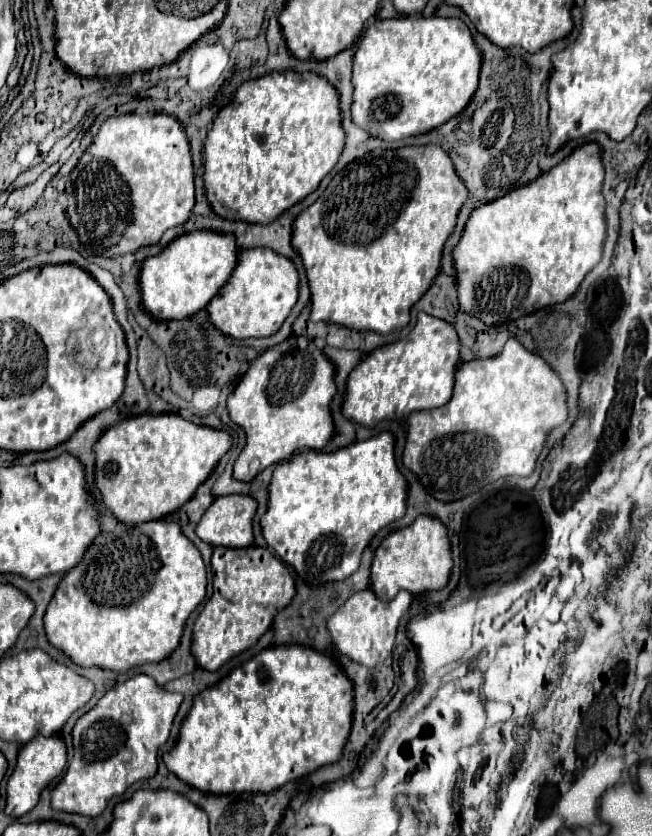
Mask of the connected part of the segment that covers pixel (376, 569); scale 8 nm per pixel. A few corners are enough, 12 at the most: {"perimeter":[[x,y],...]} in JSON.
{"perimeter":[[419,515],[387,535],[371,591],[439,591],[453,567],[447,527]]}

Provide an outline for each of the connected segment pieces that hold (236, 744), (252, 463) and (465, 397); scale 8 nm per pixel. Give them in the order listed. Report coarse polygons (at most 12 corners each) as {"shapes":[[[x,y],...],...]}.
{"shapes":[[[269,647],[195,695],[163,761],[267,793],[339,761],[351,681]],[[311,339],[263,351],[227,397],[251,481],[333,435],[333,365]],[[511,337],[407,419],[439,501],[529,477],[567,419],[551,365]]]}

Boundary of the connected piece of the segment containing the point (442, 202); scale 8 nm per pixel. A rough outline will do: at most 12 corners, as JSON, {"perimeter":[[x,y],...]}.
{"perimeter":[[439,145],[371,151],[293,221],[311,321],[389,333],[467,187]]}

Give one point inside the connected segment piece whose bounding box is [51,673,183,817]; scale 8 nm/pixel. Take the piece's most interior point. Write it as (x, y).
(115, 744)

